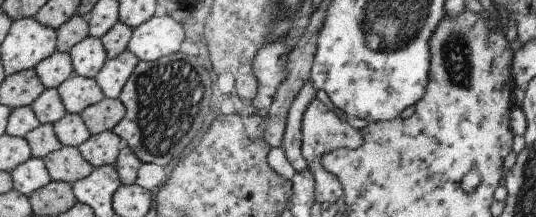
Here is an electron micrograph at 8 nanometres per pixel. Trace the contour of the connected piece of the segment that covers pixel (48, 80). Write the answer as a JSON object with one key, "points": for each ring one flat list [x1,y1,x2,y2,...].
{"points":[[55,51,33,68,44,89,57,88,73,75,72,62,68,52]]}

